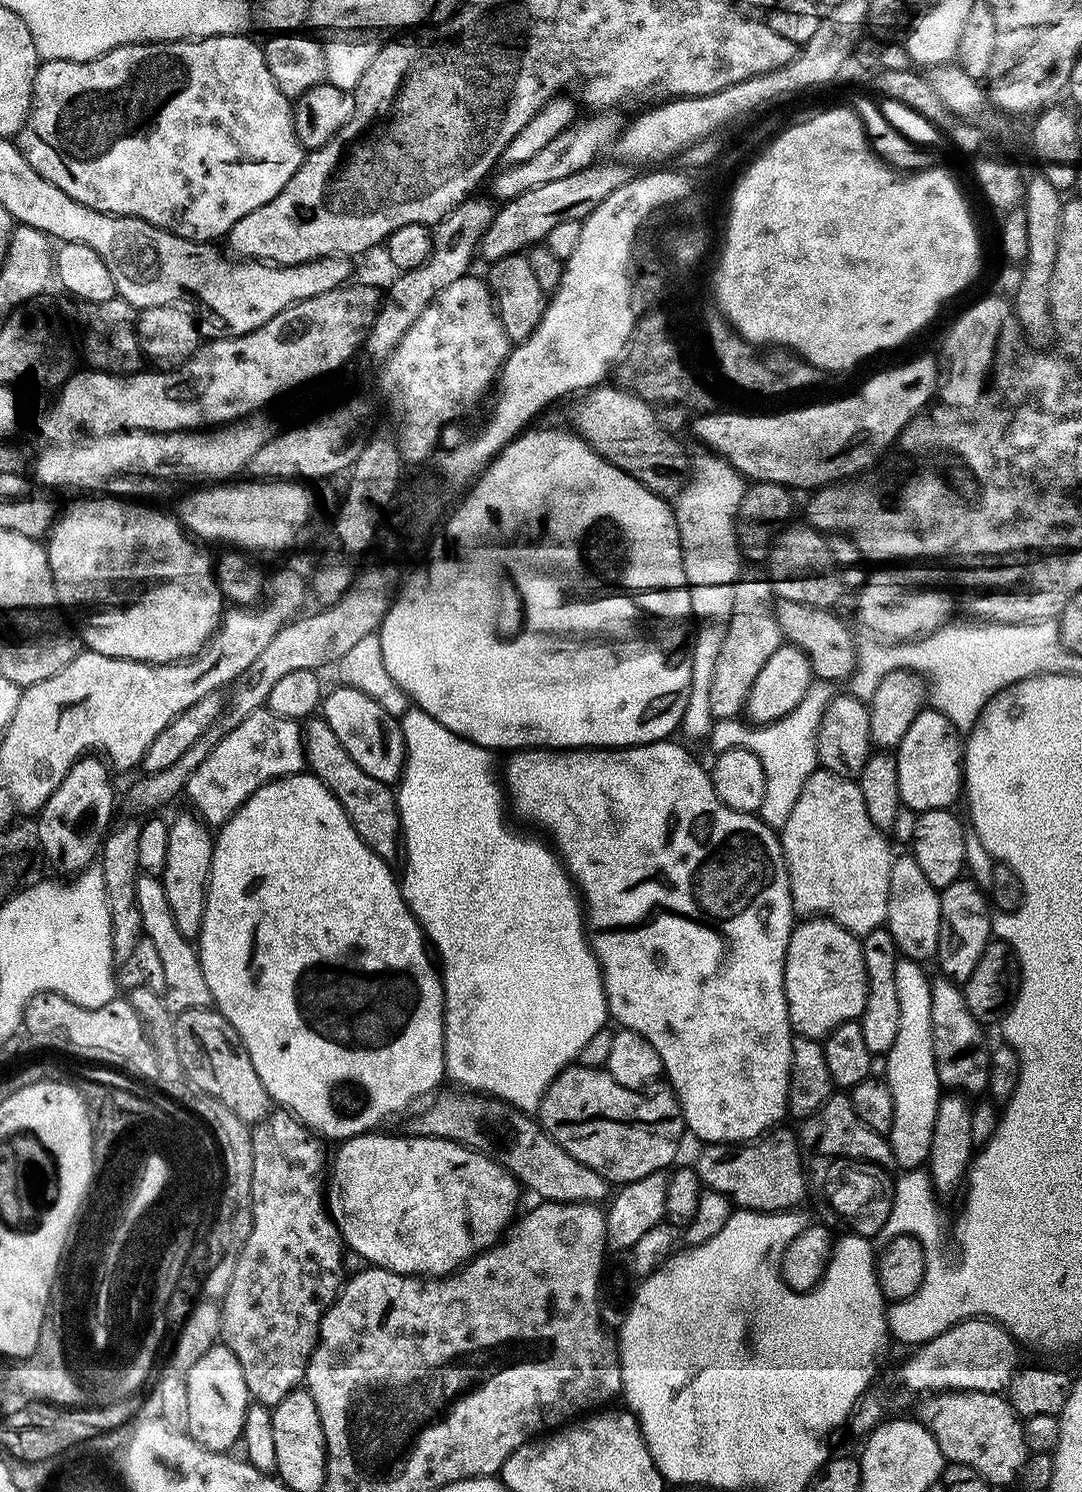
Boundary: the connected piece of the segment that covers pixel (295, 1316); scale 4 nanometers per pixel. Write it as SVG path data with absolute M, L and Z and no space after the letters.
M276 1110L252 1128L252 1145L252 1233L236 1257L230 1290L226 1290L220 1304L220 1340L238 1358L246 1374L249 1397L275 1406L305 1383L308 1363L320 1338L320 1320L340 1295L346 1280L346 1245L326 1207L325 1141L291 1112Z

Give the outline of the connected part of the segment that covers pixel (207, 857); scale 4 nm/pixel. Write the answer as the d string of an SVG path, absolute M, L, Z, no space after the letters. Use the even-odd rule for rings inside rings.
M188 812L174 817L168 824L166 866L162 873L162 883L178 930L184 936L196 938L200 935L204 903L208 897L208 875L212 873L214 836L199 816Z

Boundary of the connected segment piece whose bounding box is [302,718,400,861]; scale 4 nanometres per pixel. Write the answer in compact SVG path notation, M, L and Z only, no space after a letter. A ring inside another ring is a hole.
M312 718L303 725L304 758L311 775L316 776L338 798L342 810L350 818L354 830L383 860L391 861L398 852L400 815L396 813L396 798L393 789L387 784L370 778L348 751L338 742L334 730L323 718ZM309 723L309 724L308 724ZM308 724L308 725L307 725Z

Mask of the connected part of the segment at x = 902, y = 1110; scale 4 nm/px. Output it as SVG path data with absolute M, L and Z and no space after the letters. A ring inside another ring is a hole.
M898 992L898 1034L894 1046L886 1053L886 1083L894 1098L894 1126L886 1135L892 1147L893 1161L897 1165L900 1163L899 1167L904 1170L916 1170L927 1165L930 1142L934 1138L934 1118L942 1095L932 1045L931 997L932 992ZM900 1136L912 1137L903 1140Z

